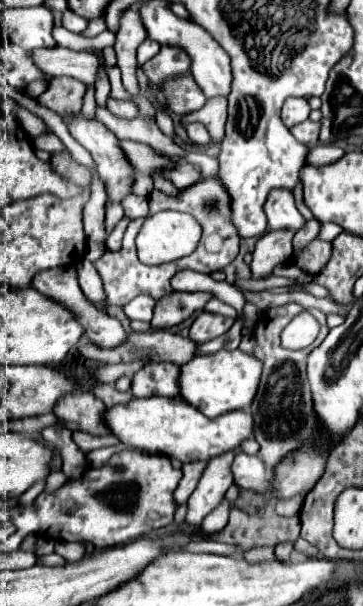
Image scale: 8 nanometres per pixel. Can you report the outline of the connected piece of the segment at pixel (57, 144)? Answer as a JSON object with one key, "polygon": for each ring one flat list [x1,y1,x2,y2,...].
{"polygon":[[52,133,36,137,36,139,32,139,32,143,34,143,34,147,36,147,36,149,48,151,48,153,52,153,52,155,56,155,58,151,66,151,64,143,62,143,62,141,60,141,56,135,52,135]]}

